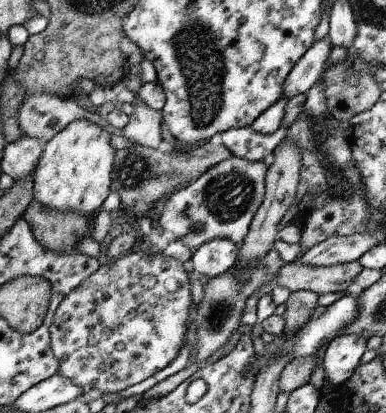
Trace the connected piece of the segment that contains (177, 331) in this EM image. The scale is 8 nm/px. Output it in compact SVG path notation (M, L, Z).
M130 251L116 259L115 262L107 262L101 265L93 274L90 274L87 280L81 282L76 289L67 294L56 307L57 310L50 326L50 338L55 358L59 361L58 373L86 391L95 388L95 390L101 390L104 393L117 393L123 392L125 388L129 388L133 384L139 384L139 382L149 378L149 376L153 376L155 372L163 370L165 366L171 364L177 358L179 350L185 344L186 332L192 320L193 308L195 306L191 298L189 274L181 261L173 257L163 256L162 253L145 254L142 251Z

